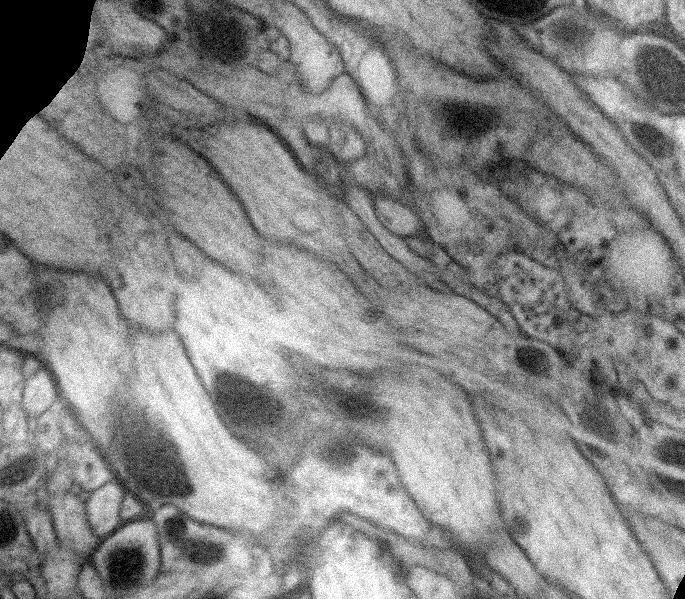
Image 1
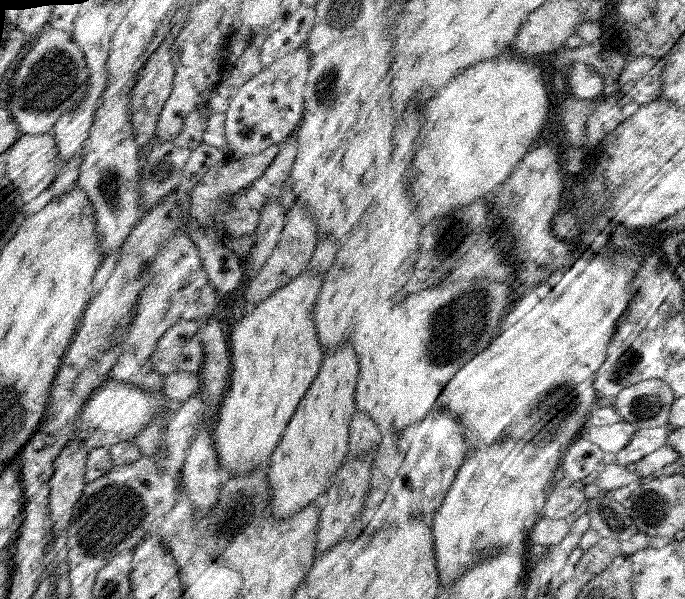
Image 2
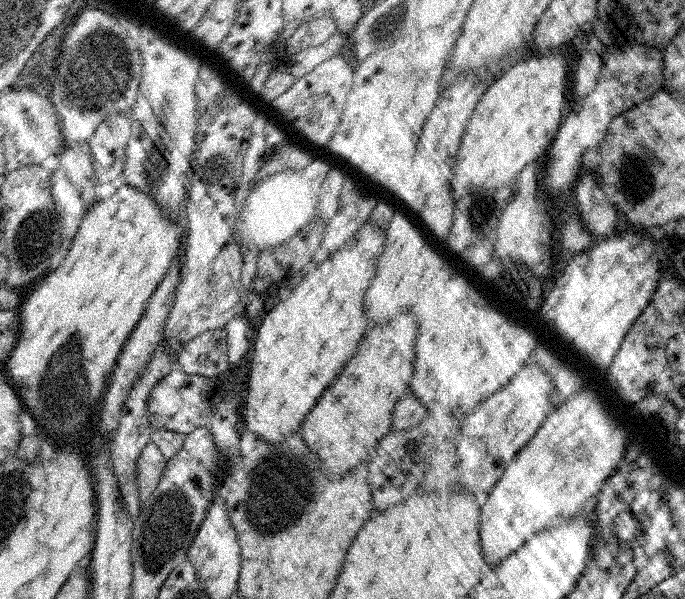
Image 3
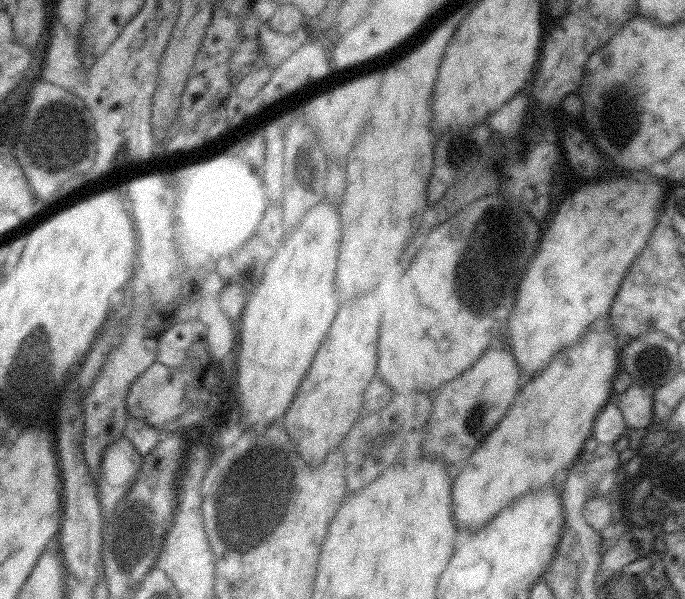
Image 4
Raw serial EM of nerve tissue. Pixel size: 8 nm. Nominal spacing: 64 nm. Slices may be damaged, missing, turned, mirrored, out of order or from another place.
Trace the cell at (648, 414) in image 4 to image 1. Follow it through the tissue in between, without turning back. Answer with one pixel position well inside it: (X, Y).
(101, 507)

